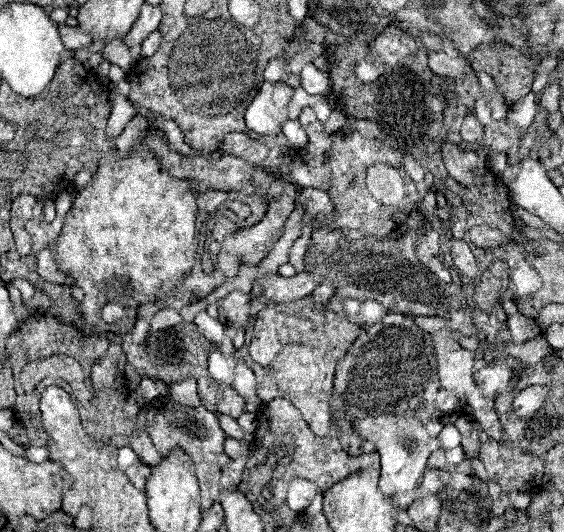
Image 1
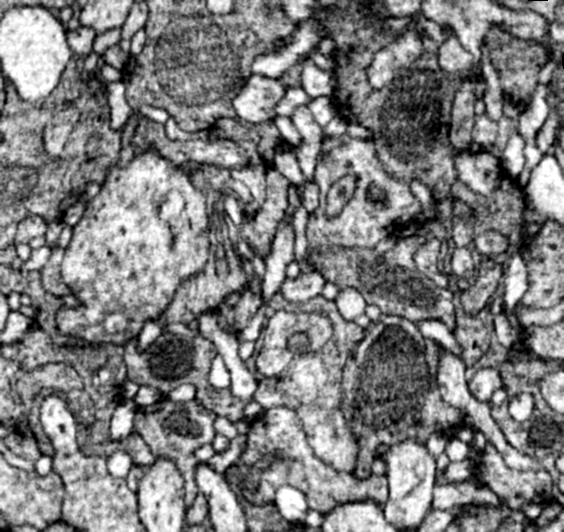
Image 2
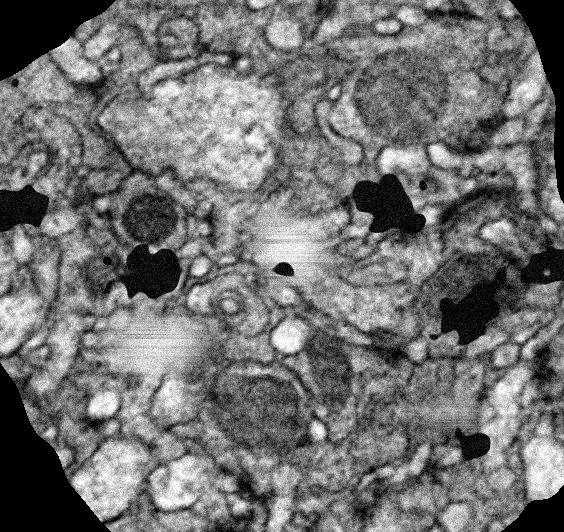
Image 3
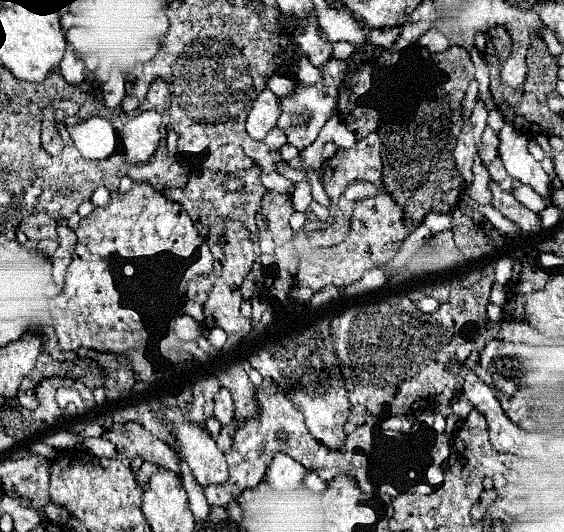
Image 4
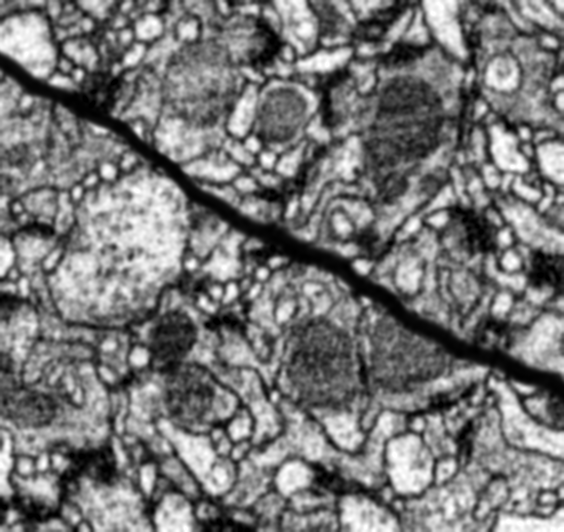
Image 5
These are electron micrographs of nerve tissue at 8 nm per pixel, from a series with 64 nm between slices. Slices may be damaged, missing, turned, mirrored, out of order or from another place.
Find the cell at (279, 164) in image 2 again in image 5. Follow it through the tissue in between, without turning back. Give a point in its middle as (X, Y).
(246, 185)

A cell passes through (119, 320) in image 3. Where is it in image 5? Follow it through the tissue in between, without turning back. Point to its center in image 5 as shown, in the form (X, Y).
(241, 427)

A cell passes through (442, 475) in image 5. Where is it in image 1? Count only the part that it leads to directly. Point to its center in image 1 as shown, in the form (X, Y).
(425, 514)

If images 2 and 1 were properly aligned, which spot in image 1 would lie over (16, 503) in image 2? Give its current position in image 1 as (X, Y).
(14, 491)

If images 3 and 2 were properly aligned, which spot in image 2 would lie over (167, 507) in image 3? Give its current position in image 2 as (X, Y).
(421, 519)

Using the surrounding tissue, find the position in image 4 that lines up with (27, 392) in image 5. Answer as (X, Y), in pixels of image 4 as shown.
(30, 415)

